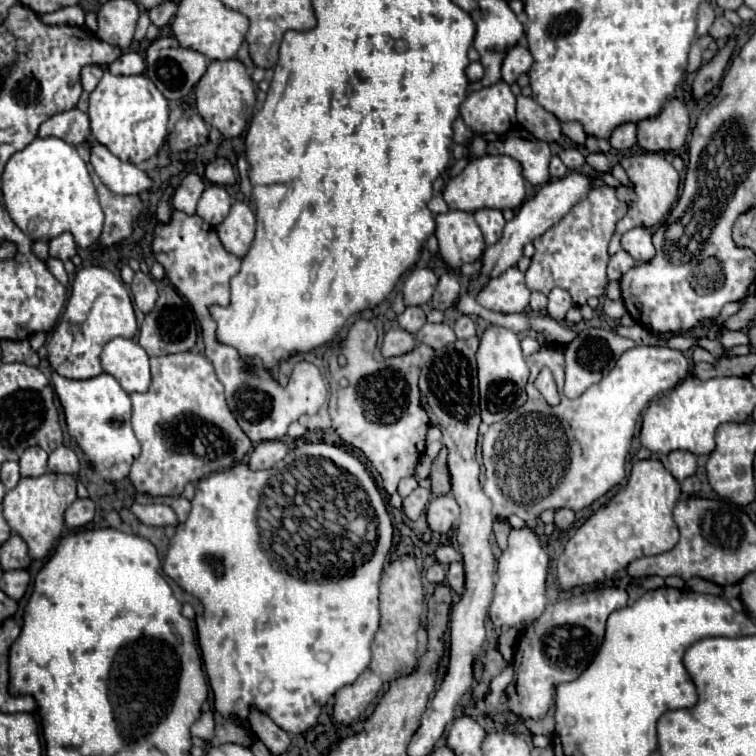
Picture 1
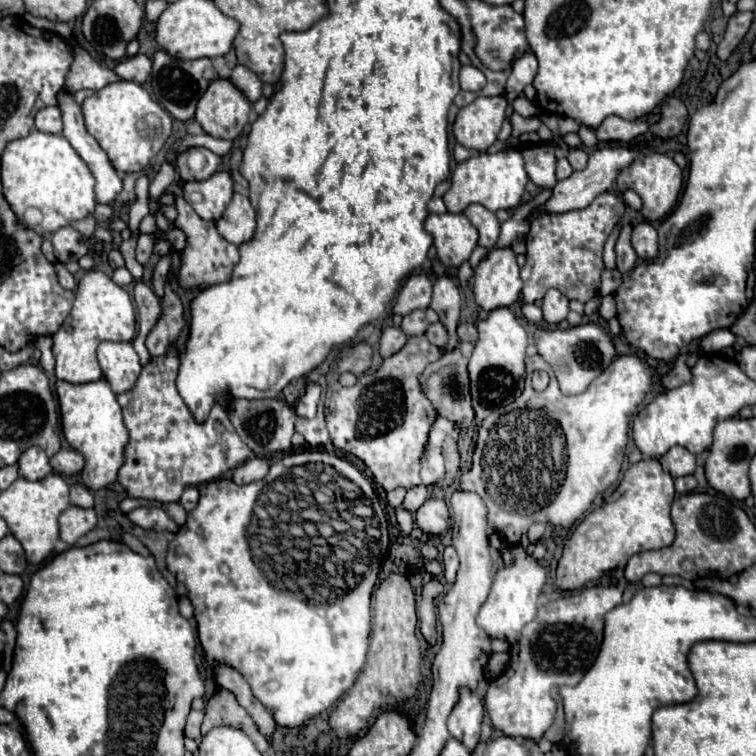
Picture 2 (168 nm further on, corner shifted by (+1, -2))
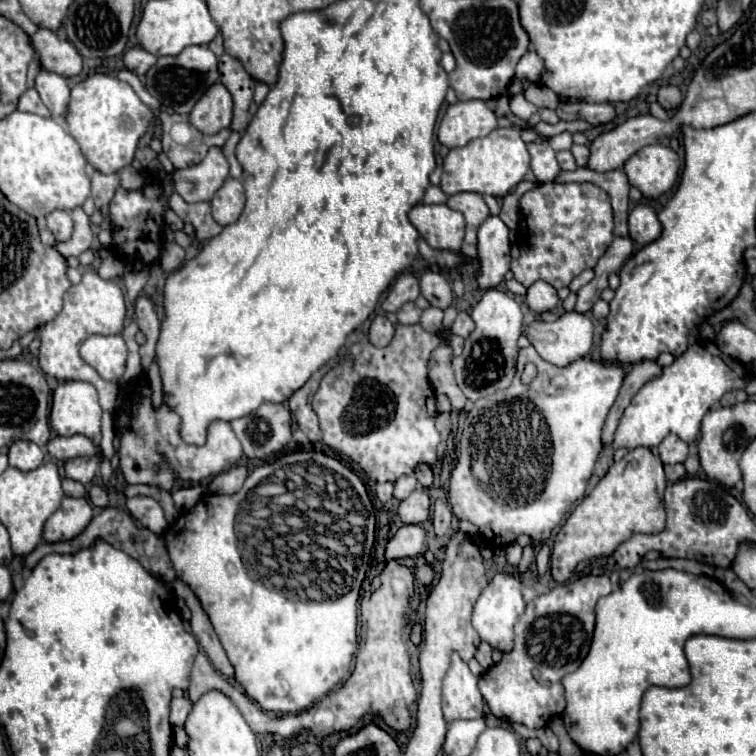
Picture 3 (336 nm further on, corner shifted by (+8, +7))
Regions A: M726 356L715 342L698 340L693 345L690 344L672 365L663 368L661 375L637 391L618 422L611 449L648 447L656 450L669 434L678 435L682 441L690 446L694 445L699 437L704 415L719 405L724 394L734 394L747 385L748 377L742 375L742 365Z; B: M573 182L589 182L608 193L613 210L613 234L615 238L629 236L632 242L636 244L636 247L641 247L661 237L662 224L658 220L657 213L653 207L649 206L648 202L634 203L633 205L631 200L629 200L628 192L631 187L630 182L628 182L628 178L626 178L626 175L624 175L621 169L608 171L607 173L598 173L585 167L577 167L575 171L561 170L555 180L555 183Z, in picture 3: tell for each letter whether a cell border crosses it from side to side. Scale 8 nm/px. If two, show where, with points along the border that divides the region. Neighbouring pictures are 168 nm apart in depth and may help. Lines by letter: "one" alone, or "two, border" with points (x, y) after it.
A: one
B: two, border (632, 204), (628, 210), (627, 217), (629, 235)

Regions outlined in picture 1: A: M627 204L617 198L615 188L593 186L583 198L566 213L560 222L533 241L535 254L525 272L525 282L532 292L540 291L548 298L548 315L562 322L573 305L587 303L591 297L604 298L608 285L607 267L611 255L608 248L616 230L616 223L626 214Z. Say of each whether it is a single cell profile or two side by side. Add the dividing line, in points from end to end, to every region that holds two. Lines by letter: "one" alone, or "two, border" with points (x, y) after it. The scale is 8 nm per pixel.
A: two, border (546, 294), (554, 287), (561, 287), (569, 293), (574, 304)

